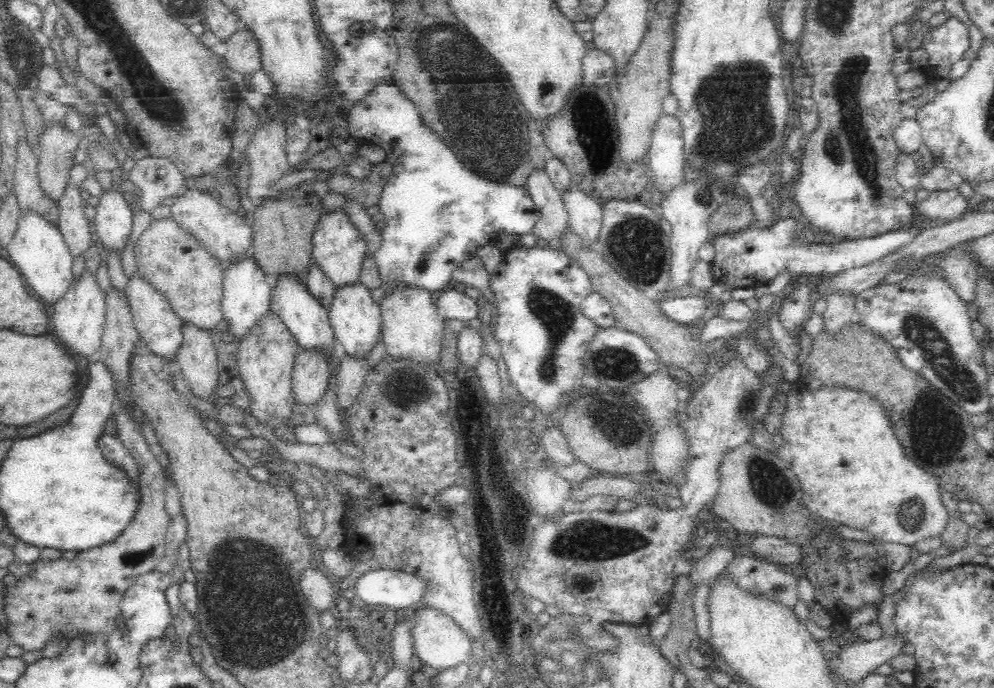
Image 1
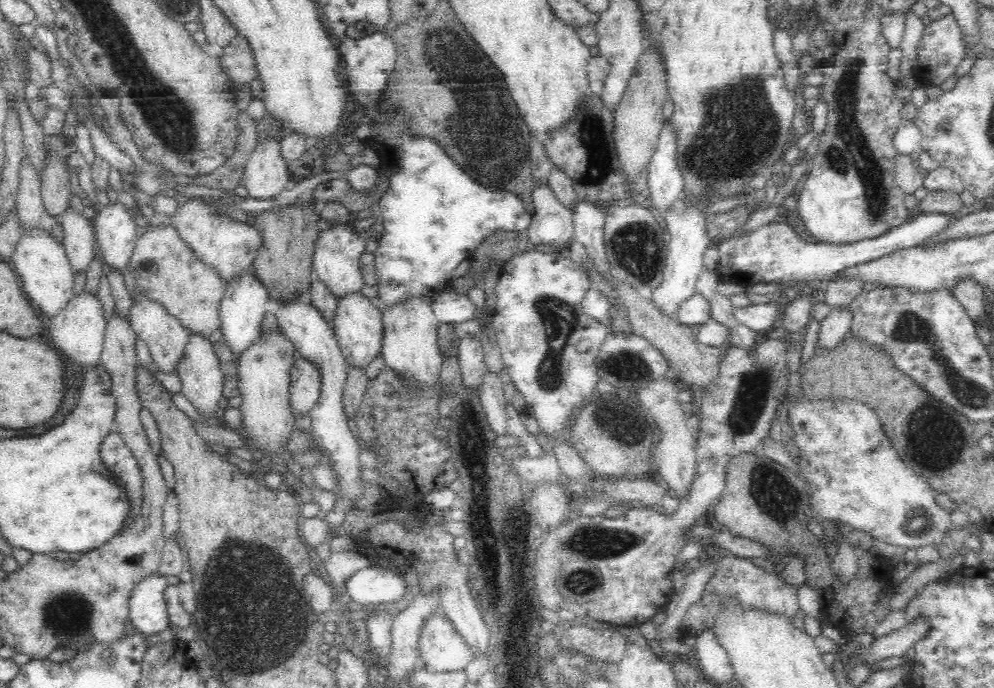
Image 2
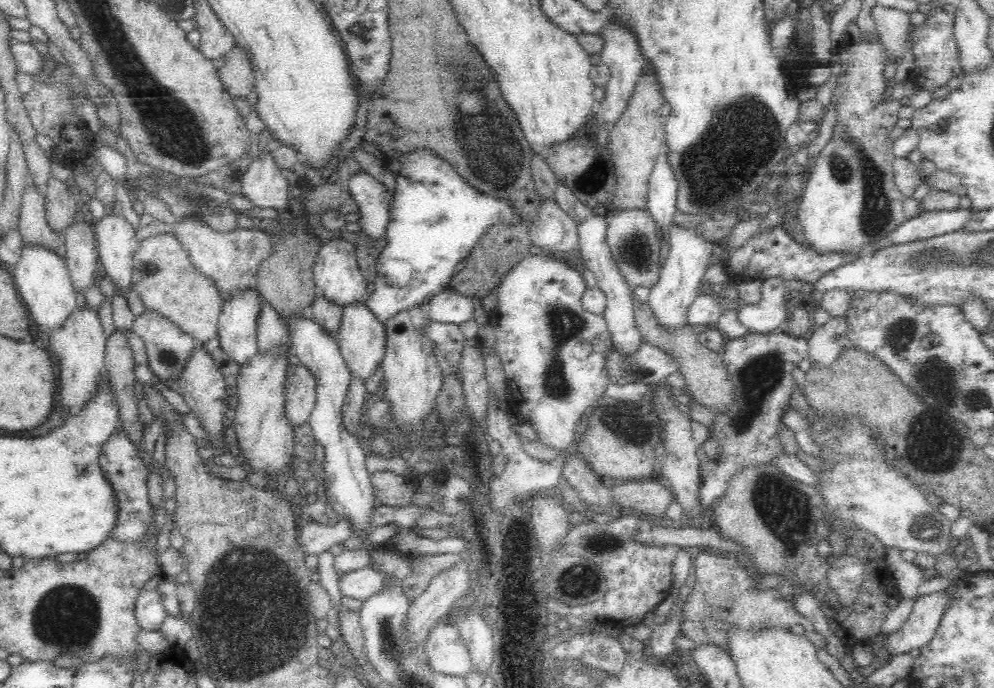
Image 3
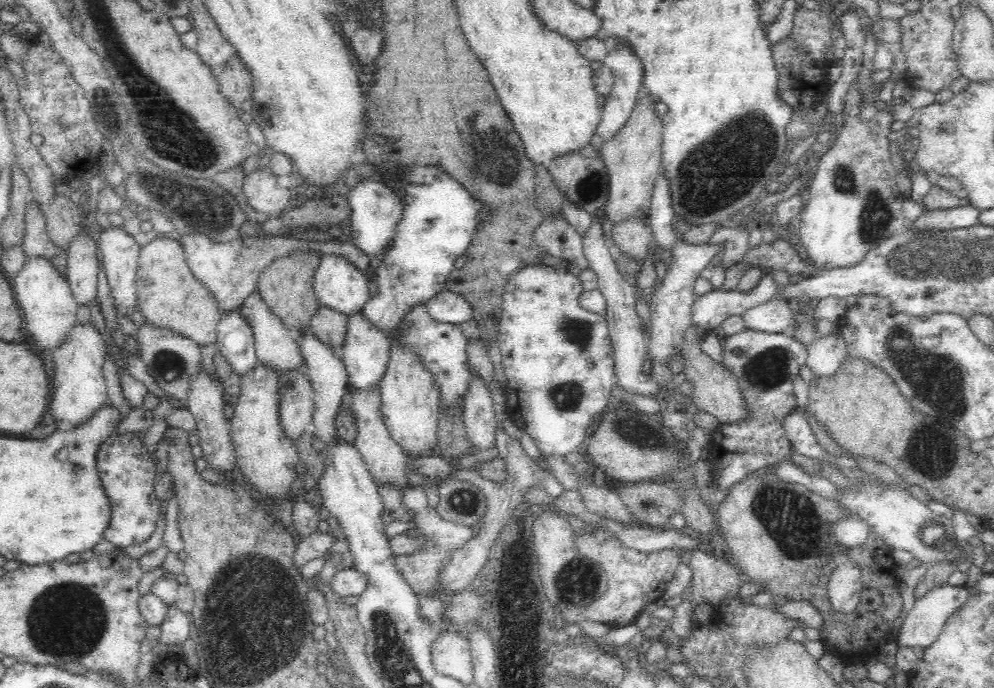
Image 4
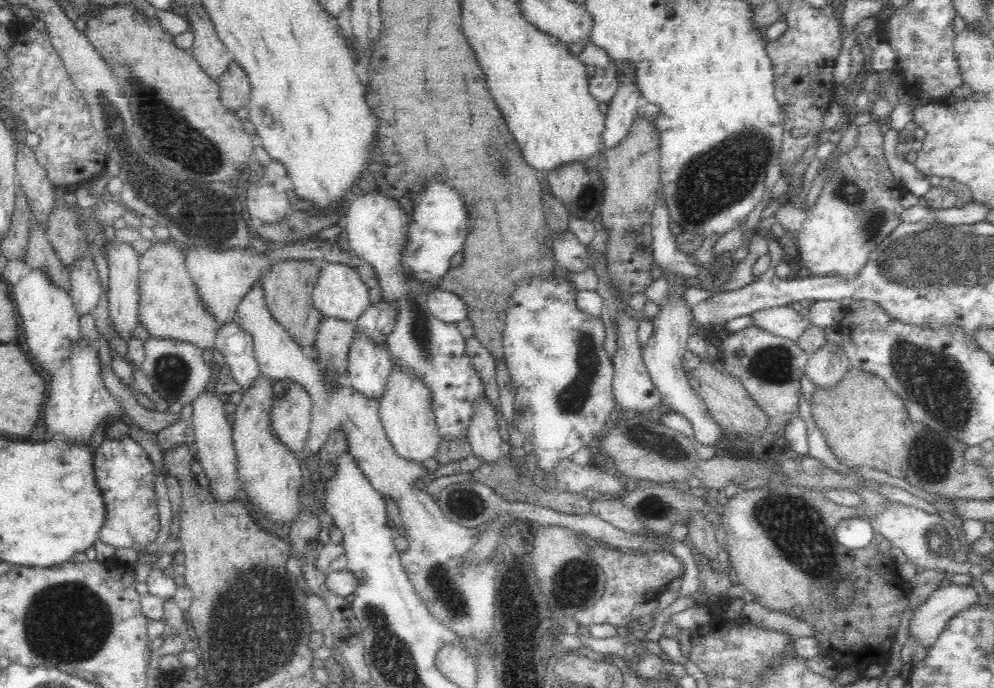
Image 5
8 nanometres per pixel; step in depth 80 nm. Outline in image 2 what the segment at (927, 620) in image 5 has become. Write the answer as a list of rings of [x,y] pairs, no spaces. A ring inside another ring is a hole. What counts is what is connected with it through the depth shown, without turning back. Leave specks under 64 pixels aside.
[[[918,614],[896,632],[874,639],[868,650],[866,648],[862,650],[862,659],[866,659],[870,667],[877,660],[905,656],[909,649],[914,648],[920,640],[928,636],[930,632],[928,617],[925,614]]]

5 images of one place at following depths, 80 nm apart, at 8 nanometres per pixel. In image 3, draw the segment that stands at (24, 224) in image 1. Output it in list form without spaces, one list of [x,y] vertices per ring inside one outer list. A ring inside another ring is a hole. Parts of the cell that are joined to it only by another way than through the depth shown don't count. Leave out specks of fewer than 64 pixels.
[[[23,245],[20,260],[13,272],[16,290],[19,296],[22,296],[31,324],[35,324],[39,331],[50,334],[54,329],[61,327],[77,309],[76,293],[66,270],[65,260],[56,253],[44,247]]]

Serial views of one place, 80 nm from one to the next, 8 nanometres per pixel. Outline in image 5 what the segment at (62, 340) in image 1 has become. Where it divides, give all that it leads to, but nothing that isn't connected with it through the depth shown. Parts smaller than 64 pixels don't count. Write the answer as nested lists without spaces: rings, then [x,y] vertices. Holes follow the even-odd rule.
[[[83,339],[73,350],[73,355],[61,362],[51,374],[50,391],[44,400],[44,422],[46,434],[64,439],[66,443],[88,445],[90,437],[100,422],[108,417],[122,420],[121,406],[110,395],[100,375],[100,363],[94,355],[98,344]]]

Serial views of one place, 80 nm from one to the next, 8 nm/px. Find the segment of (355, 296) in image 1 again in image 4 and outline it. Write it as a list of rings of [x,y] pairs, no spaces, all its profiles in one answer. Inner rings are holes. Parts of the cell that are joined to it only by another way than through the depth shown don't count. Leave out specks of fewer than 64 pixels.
[[[361,313],[349,316],[341,357],[351,388],[358,391],[380,388],[382,377],[390,360],[391,342],[388,340],[388,334],[388,331],[384,332],[372,327]]]

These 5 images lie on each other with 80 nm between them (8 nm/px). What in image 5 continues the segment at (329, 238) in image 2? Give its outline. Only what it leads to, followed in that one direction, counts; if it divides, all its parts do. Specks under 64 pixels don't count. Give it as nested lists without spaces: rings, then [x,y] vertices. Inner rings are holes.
[[[324,262],[321,265],[321,274],[312,292],[314,309],[321,318],[330,317],[348,321],[349,323],[356,322],[365,314],[366,308],[371,305],[368,291],[355,267]]]

